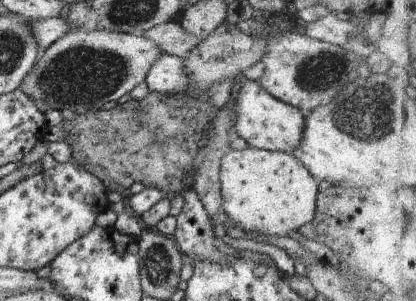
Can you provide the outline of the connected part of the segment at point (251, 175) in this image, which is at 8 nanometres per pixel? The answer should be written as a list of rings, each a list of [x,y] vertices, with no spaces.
[[[247,147],[244,150],[230,150],[222,157],[220,183],[223,211],[237,227],[244,231],[288,237],[291,231],[312,221],[316,211],[318,179],[307,171],[303,163],[286,152],[268,151]]]

